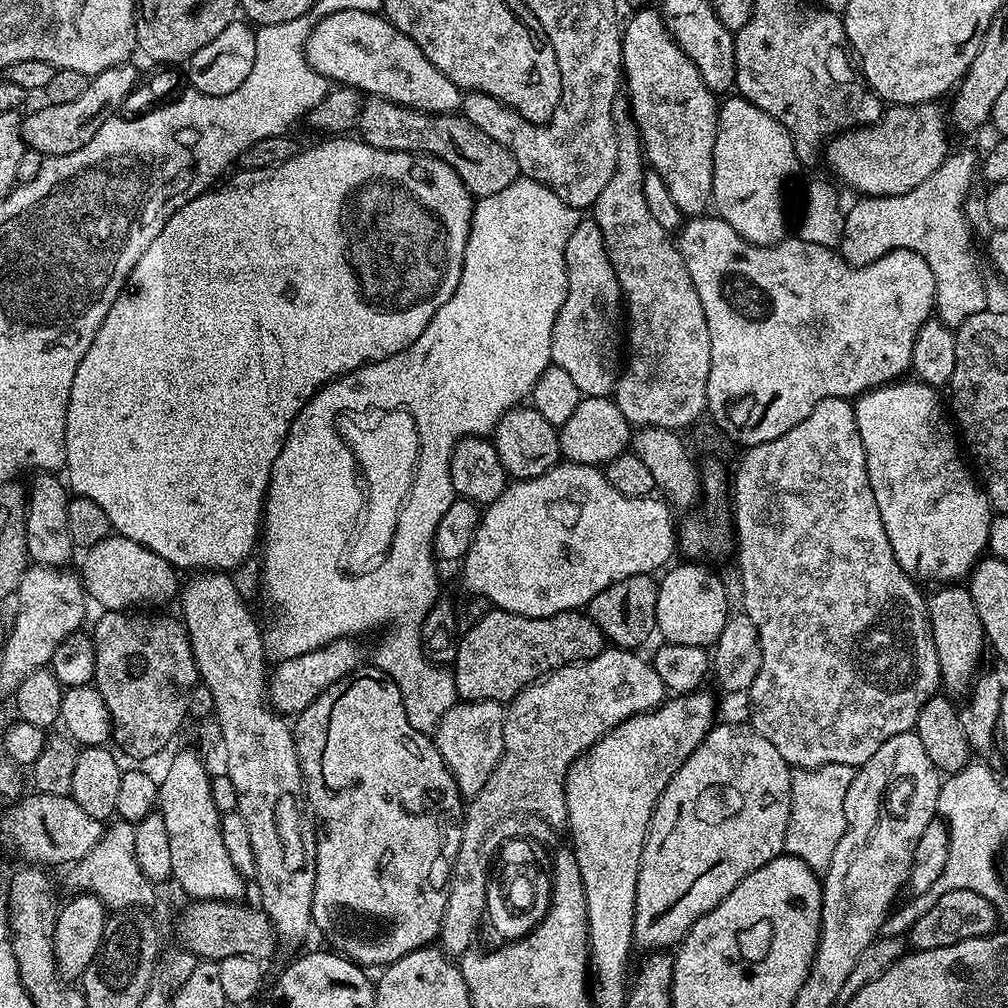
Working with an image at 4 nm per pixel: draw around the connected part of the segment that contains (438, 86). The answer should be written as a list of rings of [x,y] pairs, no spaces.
[[[338,10],[329,16],[319,17],[313,23],[308,35],[304,56],[308,59],[310,67],[325,80],[355,88],[368,96],[384,96],[390,102],[407,108],[452,114],[462,104],[462,89],[454,82],[450,82],[450,78],[446,78],[446,74],[442,74],[442,70],[438,70],[438,66],[434,66],[434,62],[430,62],[430,58],[422,54],[422,50],[418,50],[418,46],[410,37],[402,34],[402,30],[394,27],[383,15],[374,12]]]

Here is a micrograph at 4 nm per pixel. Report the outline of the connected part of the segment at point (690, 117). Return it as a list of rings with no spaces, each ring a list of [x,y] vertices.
[[[649,6],[642,8],[640,11],[633,11],[630,18],[623,25],[622,39],[620,41],[620,58],[622,61],[622,80],[626,85],[626,99],[630,105],[632,119],[636,121],[637,128],[640,129],[640,143],[644,145],[644,155],[647,163],[651,166],[653,171],[662,174],[662,182],[666,182],[667,189],[670,190],[674,202],[678,206],[678,210],[684,212],[685,217],[691,218],[707,213],[710,208],[710,201],[712,198],[712,179],[714,178],[714,142],[716,141],[716,127],[718,126],[718,118],[720,117],[718,111],[717,97],[706,86],[706,82],[702,82],[702,74],[698,74],[698,66],[684,51],[678,46],[678,42],[668,32],[668,27],[664,24],[663,15],[659,11],[655,12],[655,7]]]

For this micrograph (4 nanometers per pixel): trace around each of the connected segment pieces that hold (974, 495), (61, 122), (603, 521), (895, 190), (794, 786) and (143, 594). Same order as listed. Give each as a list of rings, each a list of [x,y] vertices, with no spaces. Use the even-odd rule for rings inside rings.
[[[901,378],[891,384],[881,384],[879,388],[872,388],[865,392],[863,396],[855,401],[854,407],[856,421],[858,422],[858,434],[862,438],[862,446],[866,450],[866,470],[870,478],[870,486],[874,490],[874,502],[878,502],[878,514],[882,514],[882,526],[886,526],[886,538],[894,550],[894,558],[898,562],[898,566],[902,566],[904,573],[917,582],[937,580],[935,582],[937,585],[947,586],[953,582],[963,581],[985,555],[994,509],[989,504],[988,496],[978,483],[977,477],[971,471],[968,473],[964,469],[965,457],[962,455],[962,448],[958,443],[953,421],[950,419],[945,405],[944,408],[940,405],[940,395],[941,393],[933,388],[931,384],[924,384],[915,378]]]
[[[135,63],[119,64],[105,72],[99,72],[89,79],[86,90],[82,90],[82,98],[74,98],[74,102],[61,104],[45,103],[44,108],[25,115],[20,121],[20,133],[29,149],[38,151],[43,157],[70,154],[74,150],[82,150],[90,138],[94,138],[97,125],[101,123],[115,108],[119,109],[124,99],[130,95],[138,83]]]
[[[561,462],[556,464],[546,474],[542,474],[533,480],[516,480],[509,483],[494,502],[490,502],[484,509],[480,518],[480,525],[476,527],[474,542],[470,550],[464,555],[462,567],[464,567],[464,584],[473,596],[486,598],[489,605],[502,609],[504,612],[522,614],[526,618],[546,618],[559,612],[570,612],[583,609],[606,586],[614,586],[614,582],[622,582],[622,578],[631,576],[646,576],[655,573],[655,568],[663,569],[669,563],[668,559],[678,552],[678,524],[672,521],[673,509],[663,499],[655,495],[642,498],[626,498],[626,494],[618,494],[614,486],[604,477],[599,467],[590,464],[569,464]]]
[[[933,102],[889,107],[877,124],[850,128],[833,136],[823,149],[823,159],[828,159],[828,168],[840,184],[860,192],[856,194],[861,197],[906,194],[914,186],[922,186],[948,157],[950,124],[940,106]]]
[[[827,764],[821,768],[797,768],[790,782],[790,822],[786,826],[784,852],[822,874],[834,859],[834,850],[847,830],[846,790],[854,782],[856,768],[851,764]]]
[[[110,534],[85,551],[80,569],[81,583],[85,593],[100,604],[105,611],[136,610],[145,606],[145,602],[162,604],[177,597],[180,578],[177,569],[164,558],[154,554],[148,547],[142,546],[125,536]]]

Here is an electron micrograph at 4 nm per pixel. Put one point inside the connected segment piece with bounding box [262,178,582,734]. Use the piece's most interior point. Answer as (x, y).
(479, 357)

